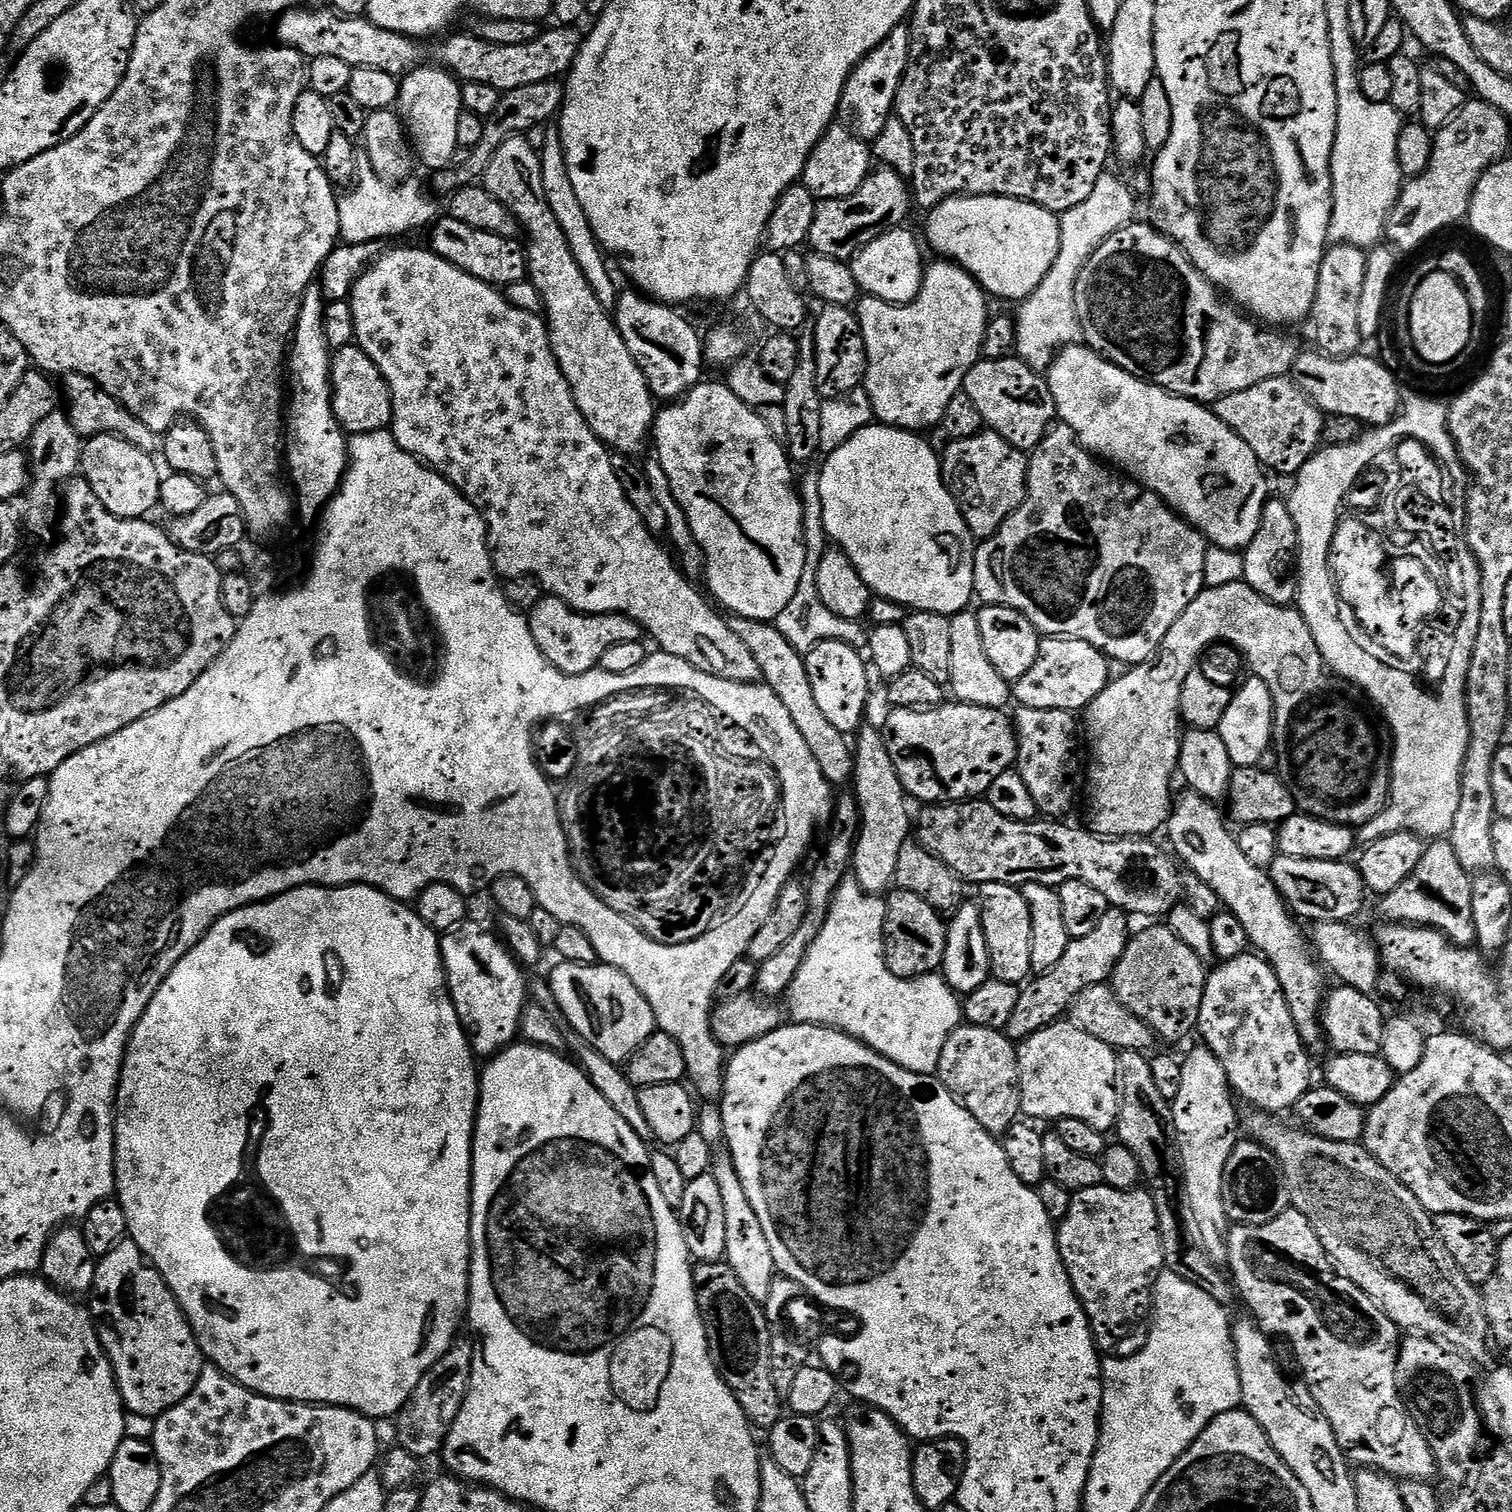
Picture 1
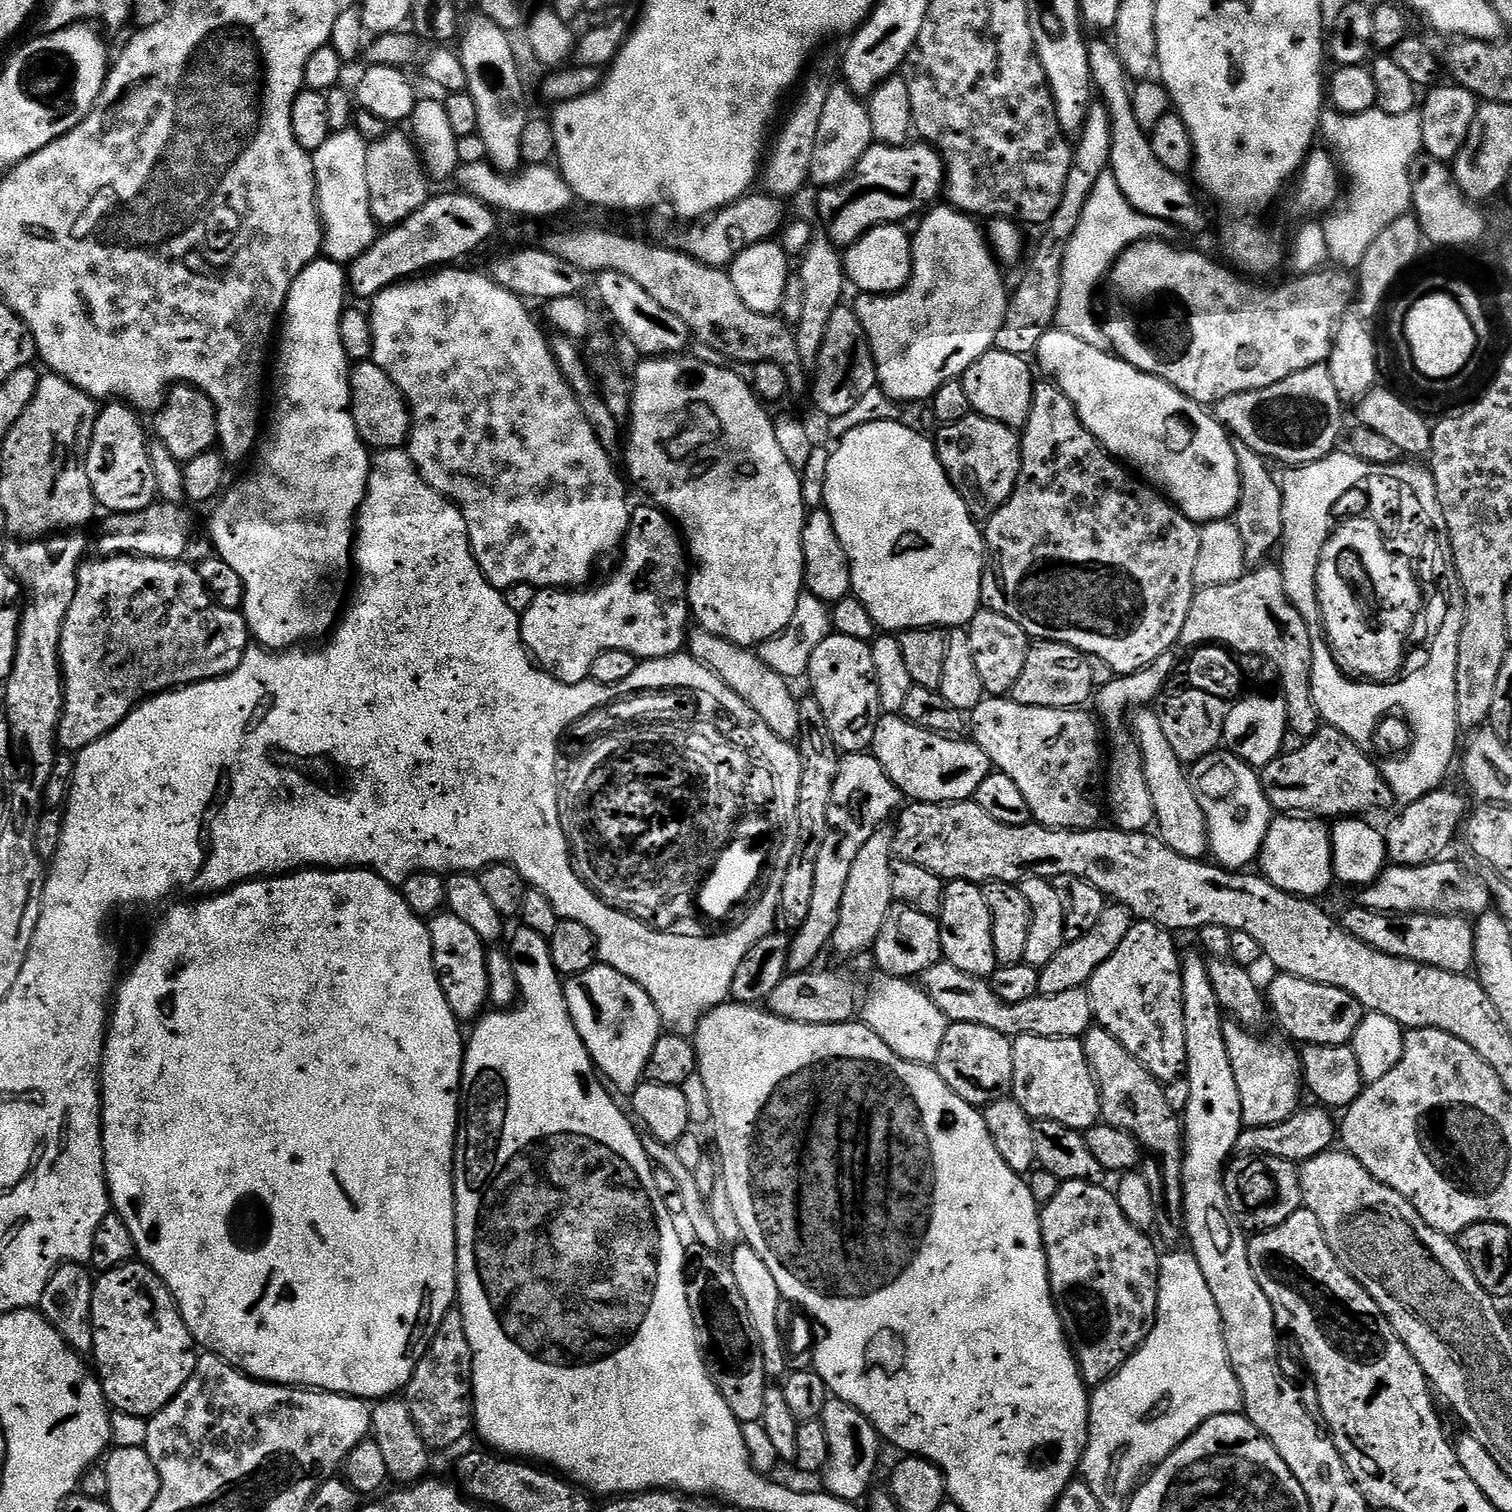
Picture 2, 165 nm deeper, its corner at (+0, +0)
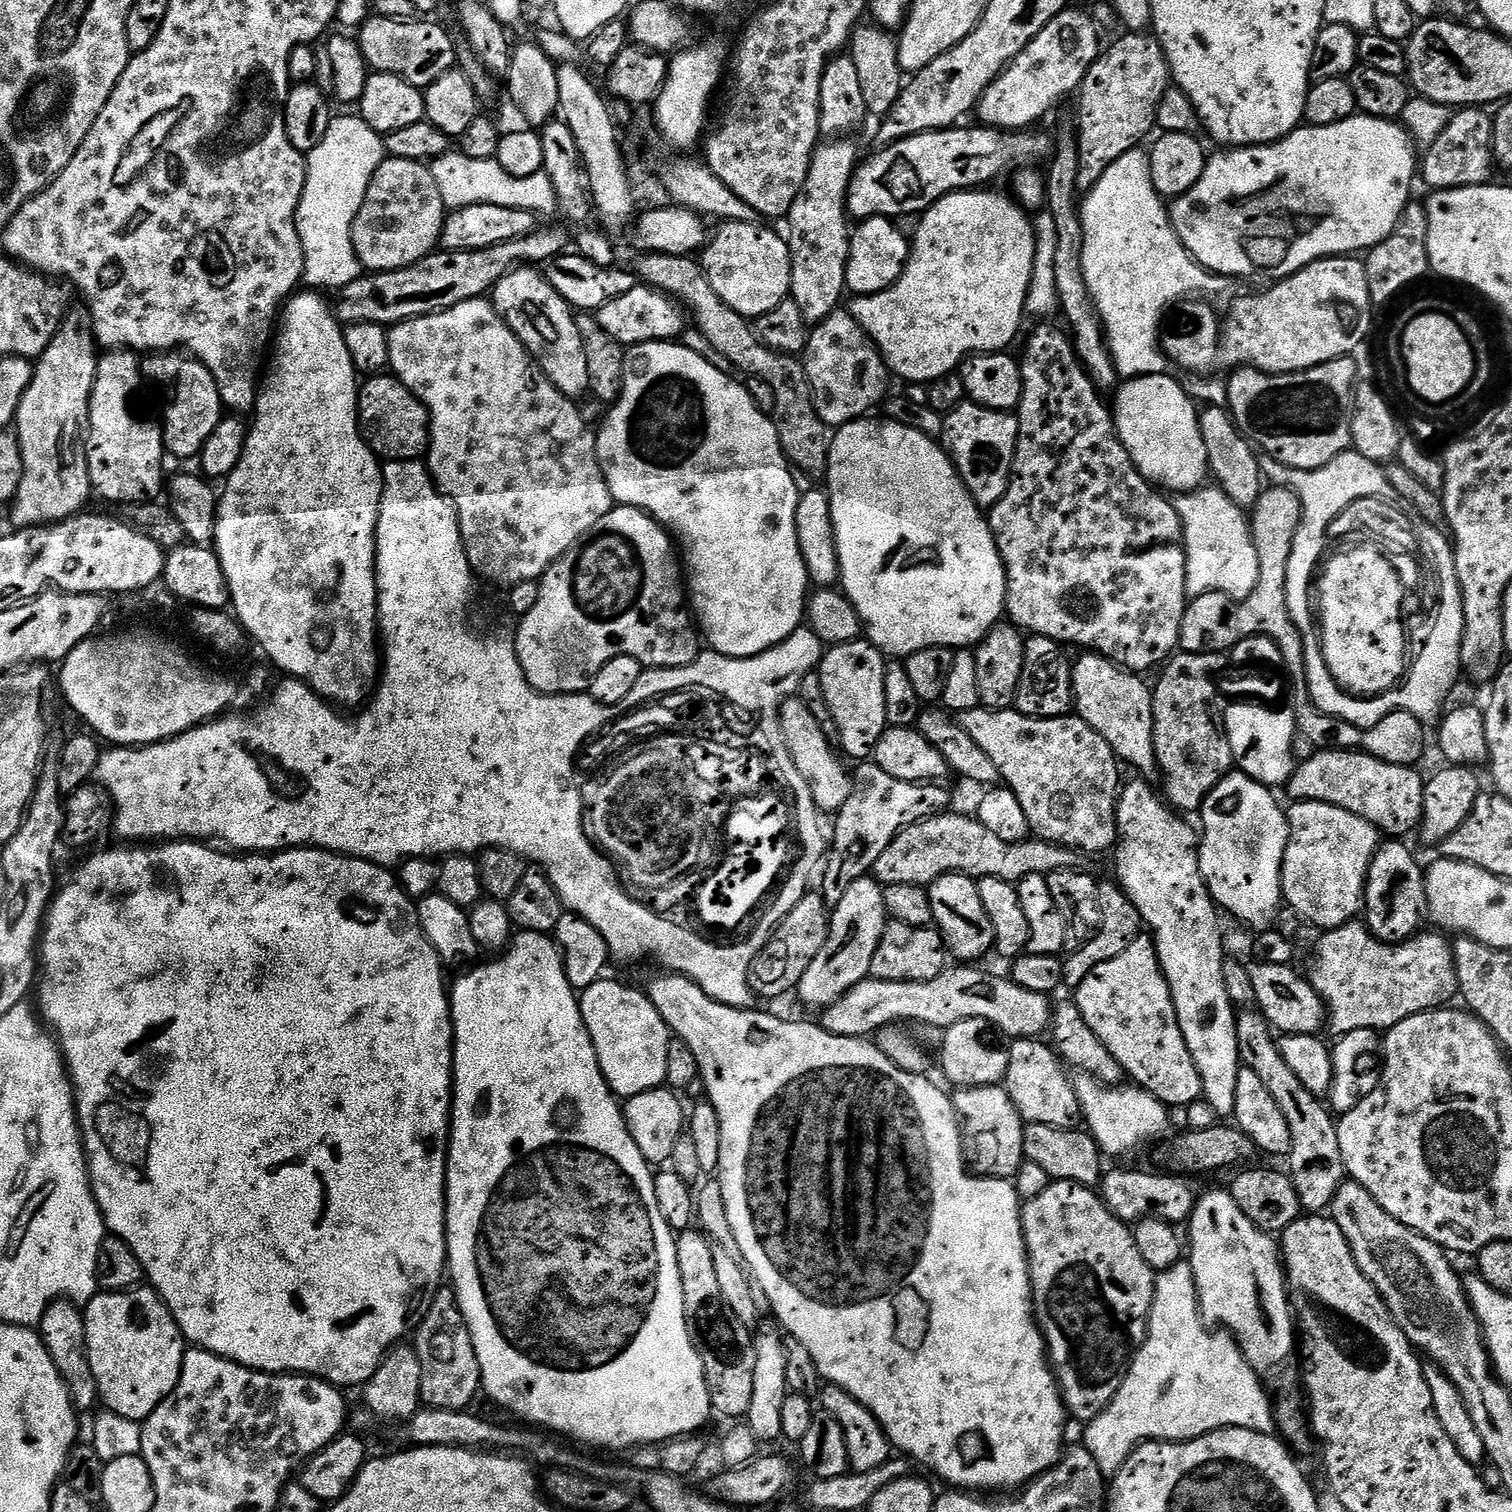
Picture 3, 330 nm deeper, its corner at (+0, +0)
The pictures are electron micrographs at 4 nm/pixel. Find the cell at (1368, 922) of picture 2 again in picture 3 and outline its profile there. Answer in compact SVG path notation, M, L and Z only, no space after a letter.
M1349 922L1319 933L1320 941L1316 944L1312 965L1309 966L1308 972L1306 971L1306 979L1313 990L1320 995L1326 1013L1327 1027L1329 1029L1332 1027L1337 1037L1367 1028L1387 1030L1414 1014L1431 1012L1433 1008L1443 1008L1457 999L1452 944L1447 940L1449 939L1447 935L1436 930L1431 931L1421 931L1398 944L1387 944L1385 940L1376 939L1364 922Z

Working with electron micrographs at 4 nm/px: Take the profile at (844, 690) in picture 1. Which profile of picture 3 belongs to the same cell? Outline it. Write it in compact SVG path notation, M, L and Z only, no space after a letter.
M867 638L831 645L820 657L820 685L836 727L835 735L840 736L839 747L842 752L844 747L845 757L853 756L856 762L867 761L875 753L878 738L882 738L884 729L889 727L886 716L885 665L884 653Z

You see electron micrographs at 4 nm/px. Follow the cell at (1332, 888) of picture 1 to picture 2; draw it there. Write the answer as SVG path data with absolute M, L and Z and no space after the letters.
M1441 858L1434 864L1423 864L1407 868L1401 864L1392 864L1375 884L1359 893L1359 903L1365 908L1389 914L1407 914L1409 912L1433 912L1435 916L1462 916L1480 918L1493 907L1494 901L1483 879L1471 876L1464 868L1451 864L1448 858Z

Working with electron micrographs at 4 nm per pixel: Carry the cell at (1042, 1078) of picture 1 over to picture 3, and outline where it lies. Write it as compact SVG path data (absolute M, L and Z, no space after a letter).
M1016 1038L1011 1041L1008 1048L1008 1073L1003 1087L1007 1088L1018 1114L1027 1123L1070 1128L1077 1123L1075 1120L1081 1119L1080 1103L1065 1065L1044 1042L1040 1038Z

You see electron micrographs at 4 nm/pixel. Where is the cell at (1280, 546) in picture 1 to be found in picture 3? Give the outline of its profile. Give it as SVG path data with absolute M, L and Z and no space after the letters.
M1205 407L1199 413L1202 442L1206 442L1208 470L1211 479L1236 503L1239 508L1251 510L1256 507L1256 499L1266 487L1266 477L1262 471L1262 460L1257 449L1247 436L1236 427L1231 412L1227 408Z

